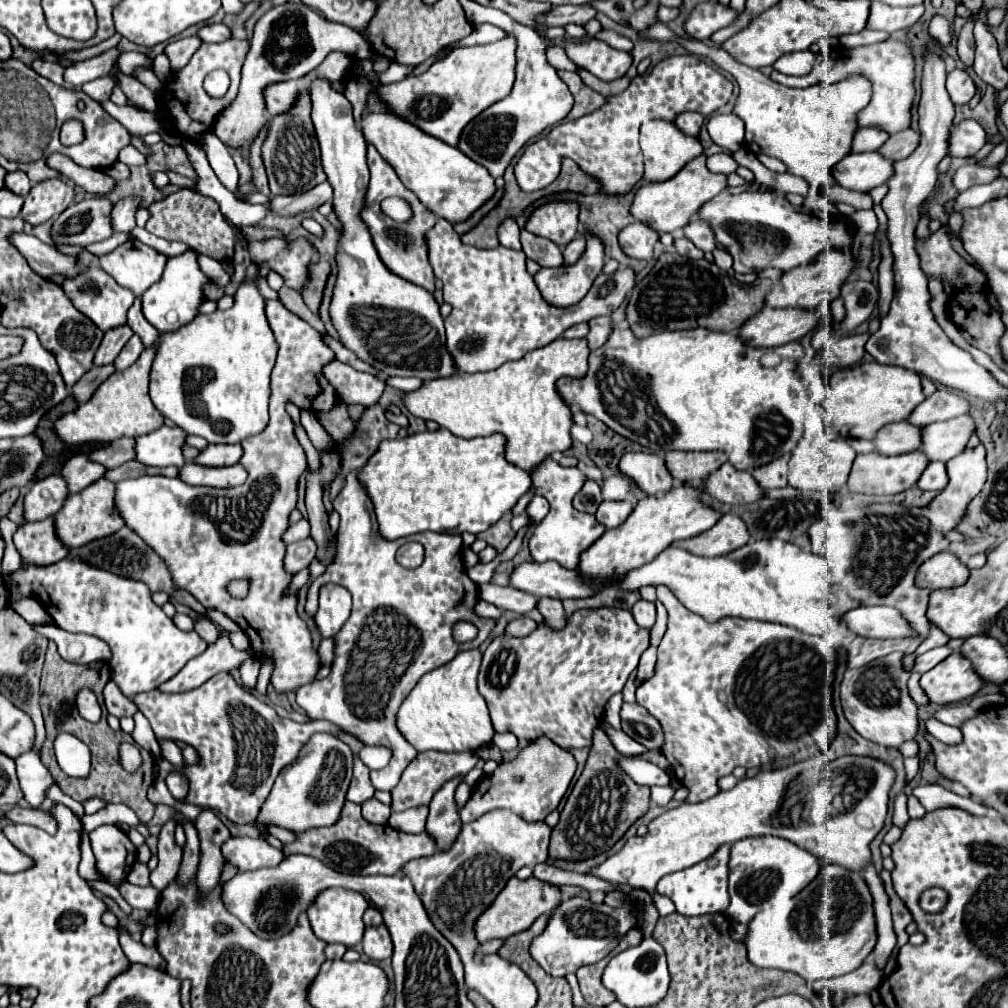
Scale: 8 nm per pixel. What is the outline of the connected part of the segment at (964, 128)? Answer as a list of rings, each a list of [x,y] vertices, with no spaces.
[[[973,119],[961,121],[951,133],[951,157],[973,157],[987,143],[987,131]]]

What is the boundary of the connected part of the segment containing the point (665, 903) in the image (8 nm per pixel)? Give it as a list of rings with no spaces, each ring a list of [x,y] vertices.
[[[653,895],[653,901],[655,901],[655,905],[657,905],[657,911],[659,911],[659,915],[663,917],[663,915],[669,915],[669,913],[673,913],[675,909],[675,905],[673,903],[669,903],[669,899],[667,897],[663,897],[663,895]]]

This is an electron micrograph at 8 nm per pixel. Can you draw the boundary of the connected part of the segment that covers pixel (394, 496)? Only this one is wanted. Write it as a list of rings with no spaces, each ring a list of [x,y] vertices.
[[[447,429],[423,431],[405,439],[387,439],[379,451],[361,469],[359,479],[367,487],[373,499],[379,533],[385,539],[399,539],[413,533],[435,531],[435,533],[481,533],[495,525],[515,503],[531,489],[531,477],[527,471],[505,459],[505,435],[493,433],[491,437],[461,439],[451,435]]]

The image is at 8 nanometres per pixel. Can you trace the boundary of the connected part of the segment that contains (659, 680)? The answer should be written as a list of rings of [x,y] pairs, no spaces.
[[[663,587],[657,589],[657,599],[665,605],[665,609],[669,613],[669,627],[667,627],[667,633],[657,651],[655,675],[637,687],[637,703],[647,707],[647,711],[651,711],[651,715],[655,715],[655,719],[659,719],[659,723],[665,731],[665,745],[661,751],[667,757],[667,761],[671,763],[675,777],[681,781],[683,787],[689,789],[685,803],[699,803],[699,801],[705,801],[705,799],[717,795],[719,793],[717,781],[723,775],[729,775],[739,765],[743,765],[747,769],[767,765],[777,757],[785,759],[803,747],[815,745],[813,731],[825,719],[827,707],[831,707],[829,705],[829,683],[831,683],[831,679],[835,679],[835,649],[833,647],[825,645],[825,641],[821,637],[805,635],[801,631],[795,631],[793,627],[783,627],[777,623],[759,623],[759,621],[749,621],[749,619],[721,619],[719,623],[713,623],[713,625],[703,623],[703,619],[699,619],[699,615],[691,615],[691,611],[687,611],[669,591],[663,591]]]

